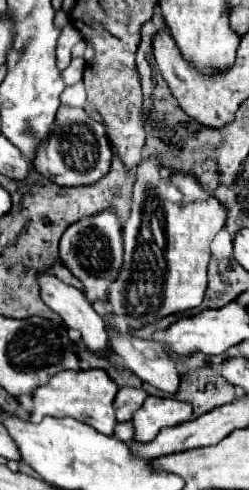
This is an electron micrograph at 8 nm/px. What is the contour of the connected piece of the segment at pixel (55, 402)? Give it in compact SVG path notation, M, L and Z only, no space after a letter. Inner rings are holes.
M91 368L91 370L63 370L57 376L53 376L47 384L35 390L33 394L33 412L31 420L39 422L45 416L55 418L75 418L83 424L93 426L97 432L105 436L113 436L117 420L113 410L113 400L117 394L117 384L109 378L109 374L103 368Z

